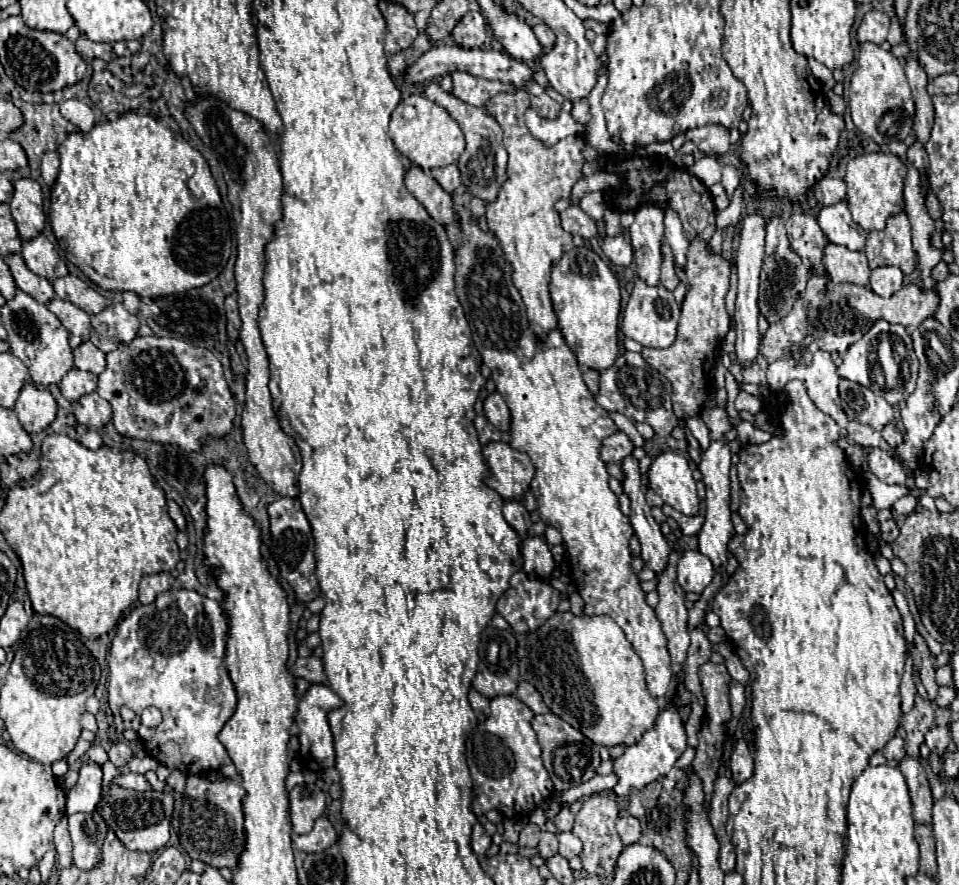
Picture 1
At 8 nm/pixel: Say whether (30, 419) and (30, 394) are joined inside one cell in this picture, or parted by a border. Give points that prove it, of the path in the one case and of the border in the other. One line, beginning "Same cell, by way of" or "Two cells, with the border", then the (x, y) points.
Same cell, by way of (31, 407)

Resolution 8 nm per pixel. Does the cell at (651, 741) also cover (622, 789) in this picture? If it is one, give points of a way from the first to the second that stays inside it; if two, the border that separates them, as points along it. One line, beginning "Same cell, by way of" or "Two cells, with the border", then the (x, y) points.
Same cell, by way of (649, 757), (636, 772), (625, 785)

